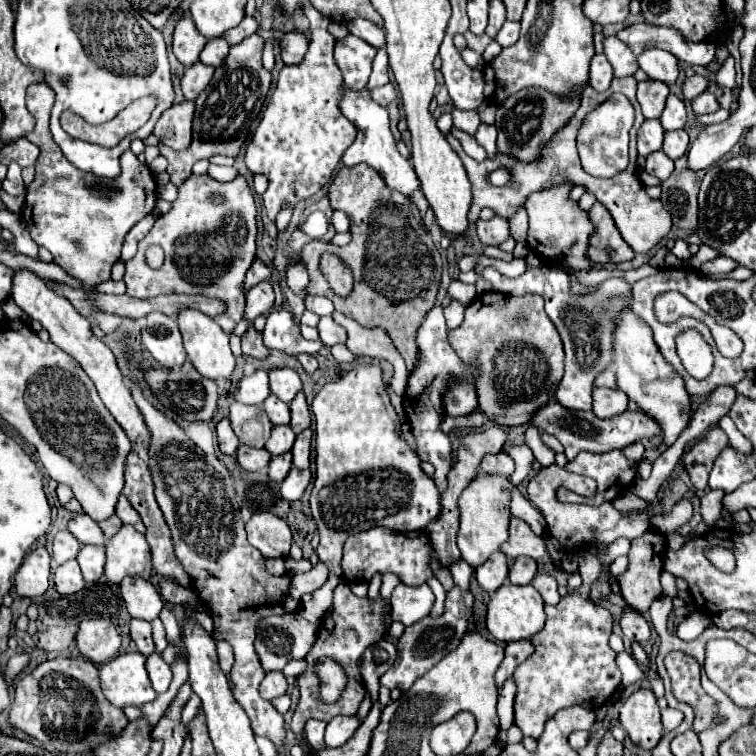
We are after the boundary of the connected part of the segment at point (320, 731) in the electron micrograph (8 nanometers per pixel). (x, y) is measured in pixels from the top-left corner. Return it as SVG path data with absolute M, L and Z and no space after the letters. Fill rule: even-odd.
M309 719L305 724L305 735L308 743L312 746L314 751L321 750L326 747L324 741L325 727L328 722L324 720Z

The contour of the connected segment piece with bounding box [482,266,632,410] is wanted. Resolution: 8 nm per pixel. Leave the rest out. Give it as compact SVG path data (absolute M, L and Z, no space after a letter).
M536 266L528 268L518 278L506 278L496 268L486 268L482 276L492 282L496 292L522 296L524 292L540 292L546 300L546 314L558 328L558 334L564 344L566 352L566 370L564 378L556 386L554 398L558 404L562 404L568 410L592 410L592 388L594 378L612 362L612 328L618 318L618 312L628 308L632 304L630 284L622 278L606 280L598 286L596 294L592 296L572 296L570 294L570 280L568 274L556 268Z

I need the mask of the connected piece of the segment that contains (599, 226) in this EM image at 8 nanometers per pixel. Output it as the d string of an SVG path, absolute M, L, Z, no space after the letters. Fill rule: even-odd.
M596 202L590 208L590 218L596 224L596 232L592 234L590 246L588 246L588 258L596 264L606 264L606 262L626 262L632 258L632 250L628 244L622 240L610 212L604 208L604 204Z

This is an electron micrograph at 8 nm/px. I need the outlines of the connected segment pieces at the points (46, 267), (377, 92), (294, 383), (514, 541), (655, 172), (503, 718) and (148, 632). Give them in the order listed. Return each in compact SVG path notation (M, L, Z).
M26 258L26 268L28 270L32 270L32 272L36 272L38 276L42 276L42 278L52 278L52 280L58 280L58 282L64 282L64 284L68 284L68 286L72 286L72 288L82 288L82 284L74 278L72 280L72 276L68 276L60 266L56 266L56 264L44 264L44 262L40 262L40 260L32 260L32 258Z
M386 84L386 86L380 86L380 88L374 88L370 92L372 100L380 106L384 106L388 112L390 112L390 128L392 128L392 134L396 140L400 140L400 132L396 128L398 120L400 120L400 108L398 108L398 92L392 84Z
M276 368L270 370L268 374L270 374L270 392L286 404L290 404L294 396L302 390L300 376L292 368Z
M512 518L510 520L510 538L502 544L500 550L508 558L530 556L530 558L538 560L538 558L542 558L546 554L546 544L544 544L544 538L536 536L532 532L532 528L524 520Z
M656 150L650 156L646 156L646 170L652 176L658 176L660 180L666 180L674 170L674 162L662 150Z
M508 678L498 698L498 716L502 730L508 730L514 724L514 694L516 694L516 684L512 678Z
M132 620L130 622L130 636L138 646L138 652L144 656L154 654L154 642L152 642L152 626L144 620Z

